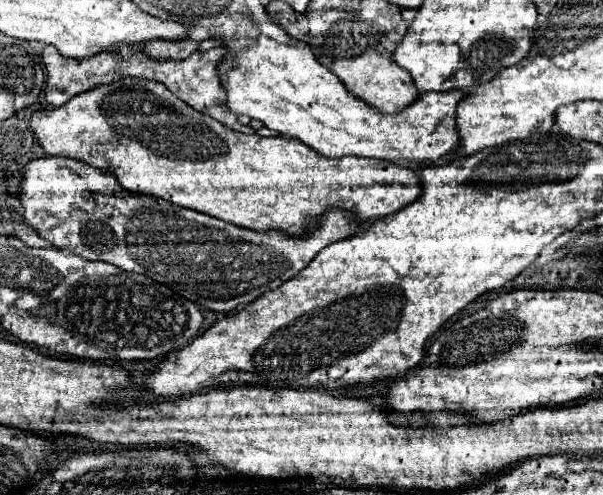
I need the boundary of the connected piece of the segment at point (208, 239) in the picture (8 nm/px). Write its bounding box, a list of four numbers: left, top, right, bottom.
[22,157,360,311]

